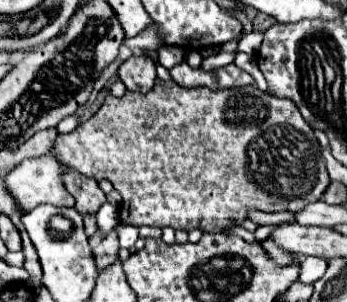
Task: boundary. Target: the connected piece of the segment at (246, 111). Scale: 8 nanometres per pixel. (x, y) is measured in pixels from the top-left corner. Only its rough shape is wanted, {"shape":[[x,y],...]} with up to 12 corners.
{"shape":[[157,80],[51,146],[120,223],[225,232],[329,174],[291,100]]}

